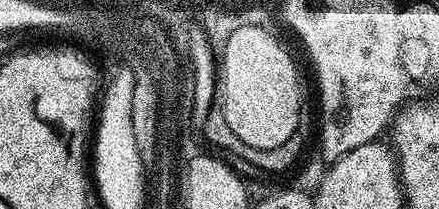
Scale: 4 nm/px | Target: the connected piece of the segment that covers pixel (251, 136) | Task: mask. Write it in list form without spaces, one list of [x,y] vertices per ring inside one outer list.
[[[238,24],[233,29],[231,39],[223,43],[225,54],[220,54],[221,92],[219,105],[225,116],[227,127],[243,139],[251,147],[270,149],[279,147],[279,143],[287,143],[293,133],[298,132],[301,121],[301,81],[297,78],[297,65],[293,57],[269,34],[268,28],[259,25]]]

